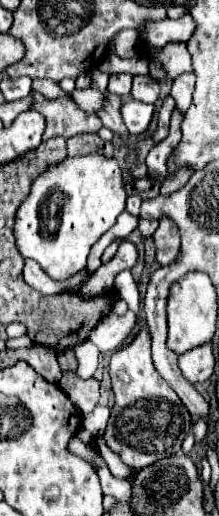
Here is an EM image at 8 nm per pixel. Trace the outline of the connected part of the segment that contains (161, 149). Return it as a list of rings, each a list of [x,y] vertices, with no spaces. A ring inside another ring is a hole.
[[[176,109],[174,115],[171,117],[168,136],[164,141],[156,143],[156,145],[150,149],[148,157],[146,157],[148,177],[152,177],[152,179],[156,179],[156,181],[162,181],[162,179],[168,175],[168,173],[166,173],[166,161],[168,161],[170,153],[174,151],[181,140],[180,123],[182,123],[182,119],[180,119],[180,117],[182,117],[182,115],[180,115],[180,111]]]

